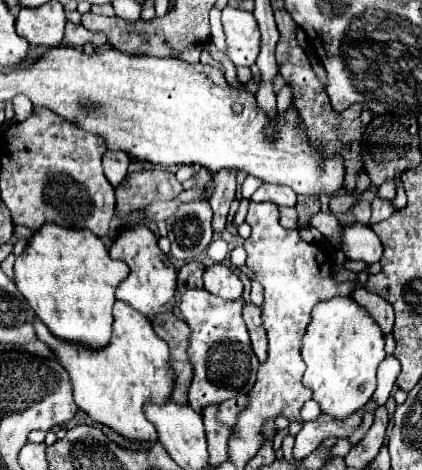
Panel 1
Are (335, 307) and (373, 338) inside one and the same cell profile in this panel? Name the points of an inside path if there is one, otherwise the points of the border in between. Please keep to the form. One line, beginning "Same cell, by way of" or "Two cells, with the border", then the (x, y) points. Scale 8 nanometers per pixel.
Same cell, by way of (355, 322)

